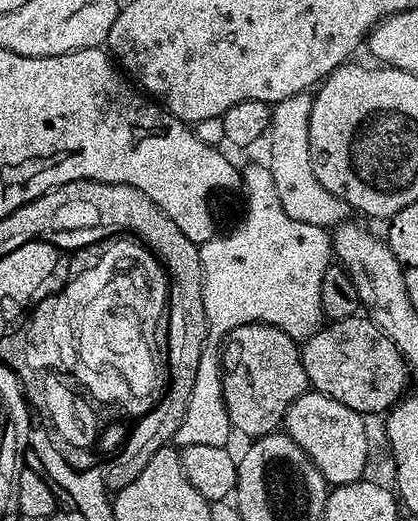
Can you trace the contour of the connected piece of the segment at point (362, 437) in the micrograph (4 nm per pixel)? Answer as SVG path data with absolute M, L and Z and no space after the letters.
M306 391L291 403L285 413L283 431L302 449L315 463L315 467L323 475L323 479L333 487L346 485L352 481L360 481L366 476L365 468L369 465L369 433L365 430L366 418L360 413L351 411L351 407L343 407L339 399L331 399L316 391Z

